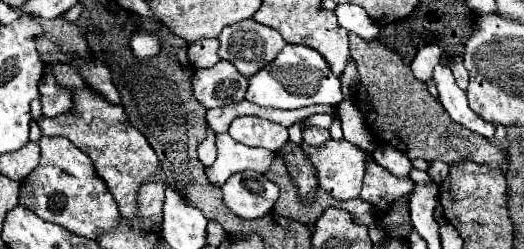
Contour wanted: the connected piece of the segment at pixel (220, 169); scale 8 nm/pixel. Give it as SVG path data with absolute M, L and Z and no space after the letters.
M227 133L217 135L215 143L217 143L217 161L211 167L205 167L205 171L211 185L217 185L217 187L221 187L229 175L243 169L255 169L265 173L269 171L275 159L273 151L241 145L233 141L233 137L229 137Z

